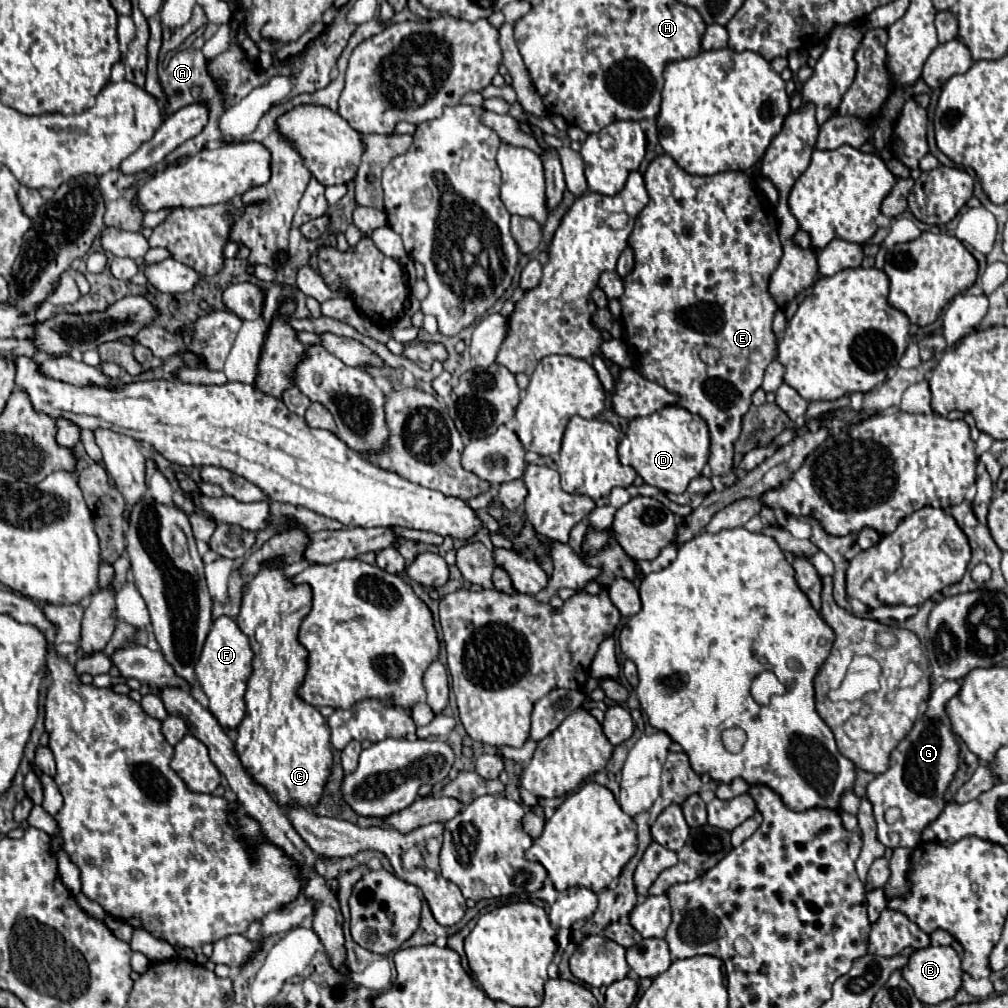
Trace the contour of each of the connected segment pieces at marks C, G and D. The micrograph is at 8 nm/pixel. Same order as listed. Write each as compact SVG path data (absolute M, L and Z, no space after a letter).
M275 557L271 563L265 563L259 569L259 573L255 573L241 587L241 611L237 615L237 625L249 637L251 647L255 651L255 659L253 675L249 677L245 691L247 713L239 725L235 749L241 757L241 763L253 775L253 779L261 783L285 811L289 809L291 801L295 801L301 807L313 807L323 793L333 765L329 723L313 705L303 703L303 699L299 699L297 693L307 675L307 649L299 643L299 627L307 617L307 611L311 611L311 587L307 587L305 583L295 587L291 579L293 577L283 573L281 557Z
M947 681L931 691L925 713L915 721L911 733L891 753L889 769L877 775L867 787L867 799L873 803L877 821L877 839L889 849L917 847L923 827L927 827L927 823L931 823L931 819L943 811L943 793L957 771L959 753L959 745L951 731L951 721L945 713L945 703L957 695L959 687L959 681Z
M663 407L661 411L655 411L653 415L645 415L645 417L635 417L621 439L618 446L619 461L622 465L631 466L647 485L653 485L665 493L683 493L689 485L691 479L699 477L707 459L709 459L709 429L707 423L683 409L683 407Z

